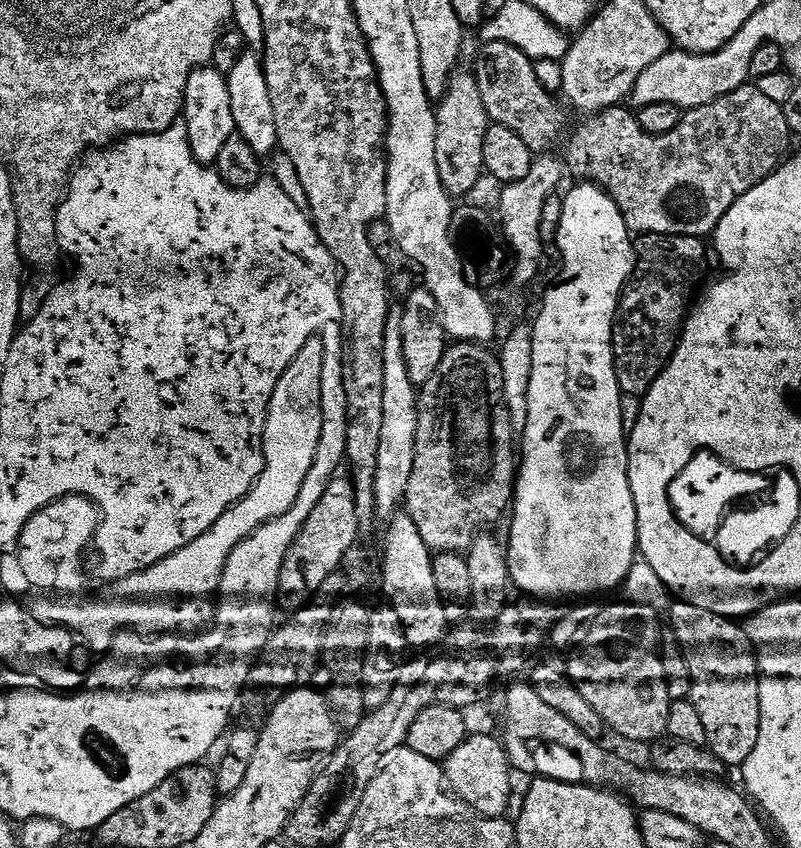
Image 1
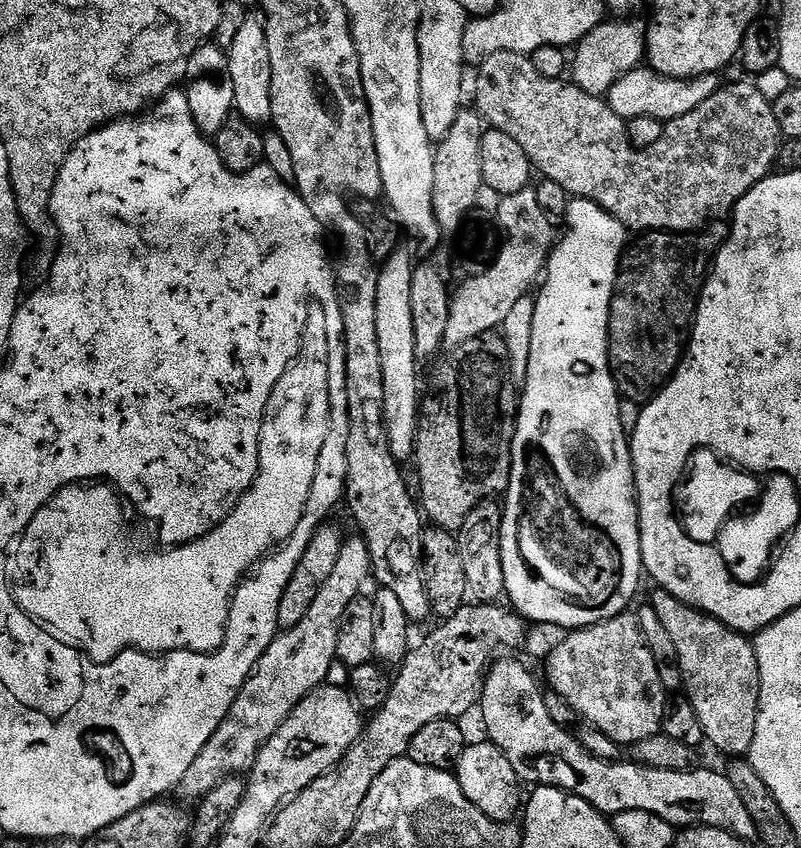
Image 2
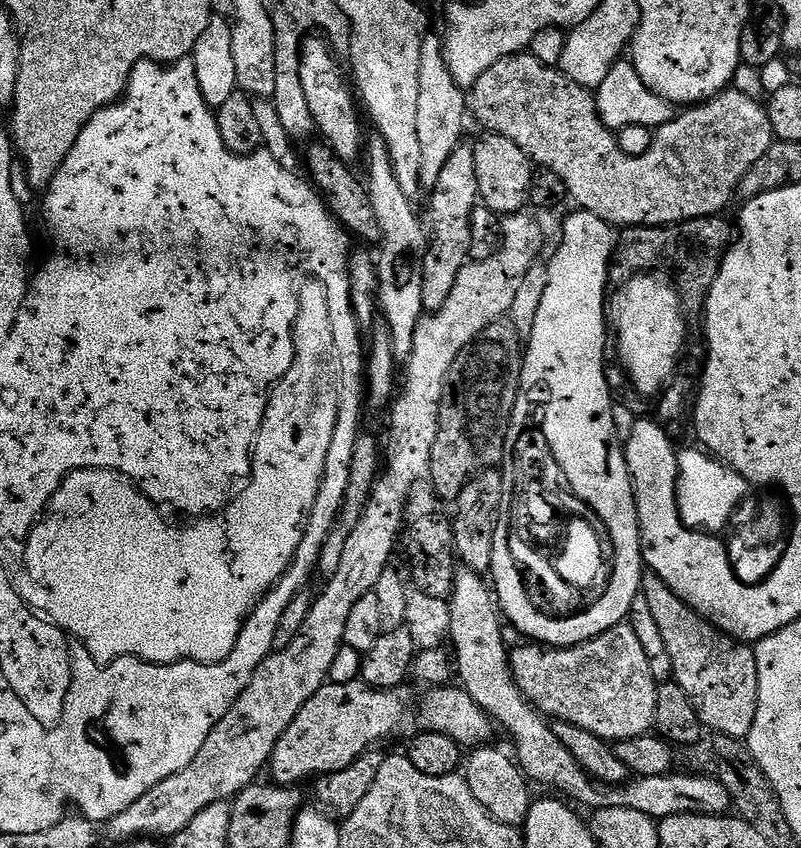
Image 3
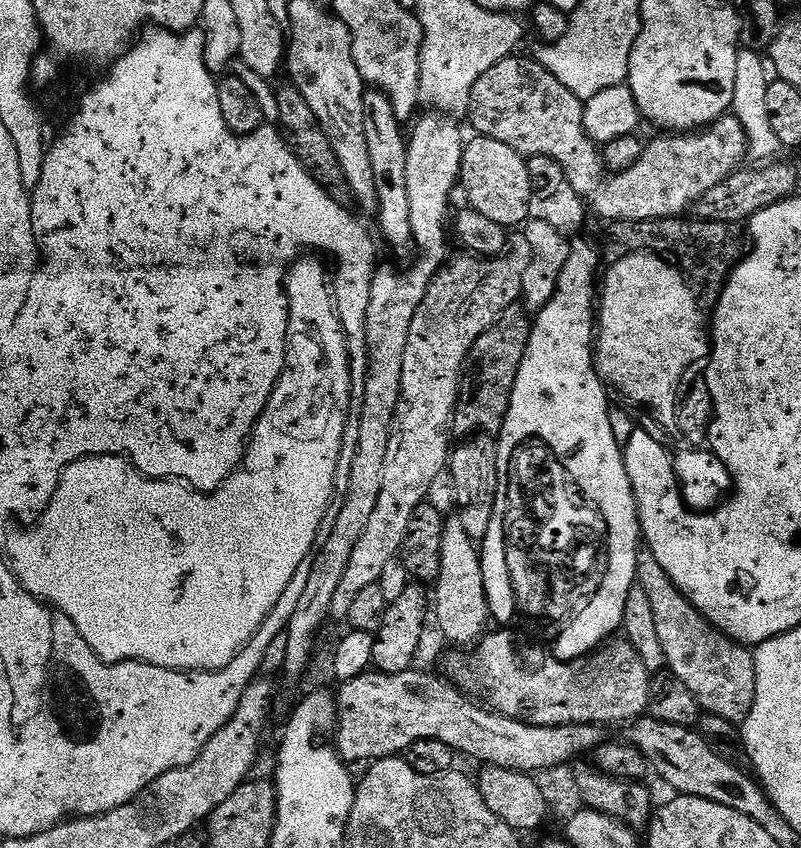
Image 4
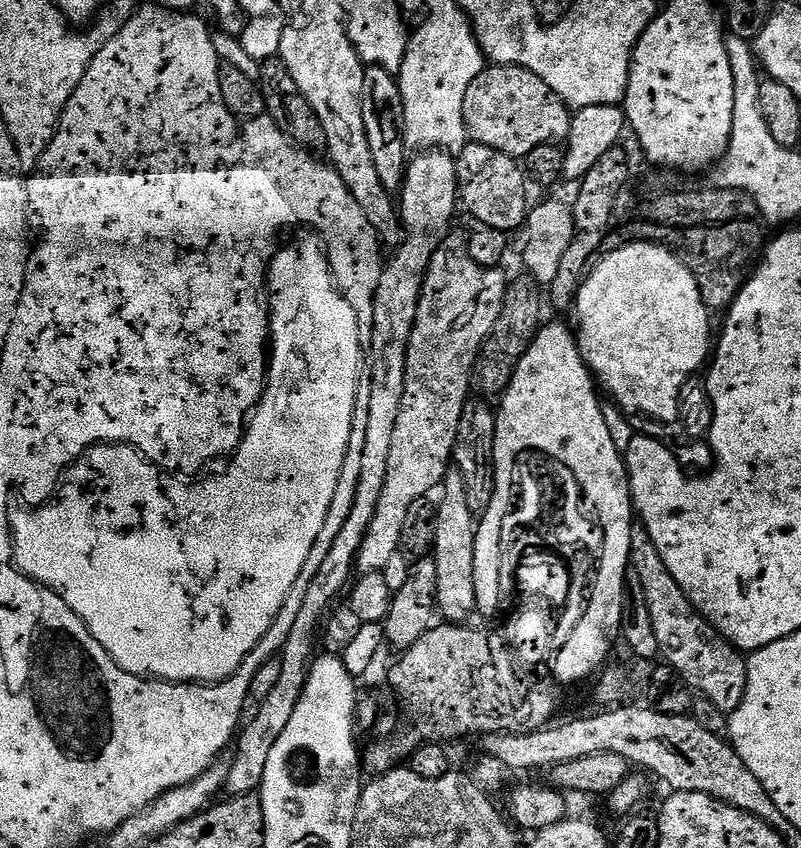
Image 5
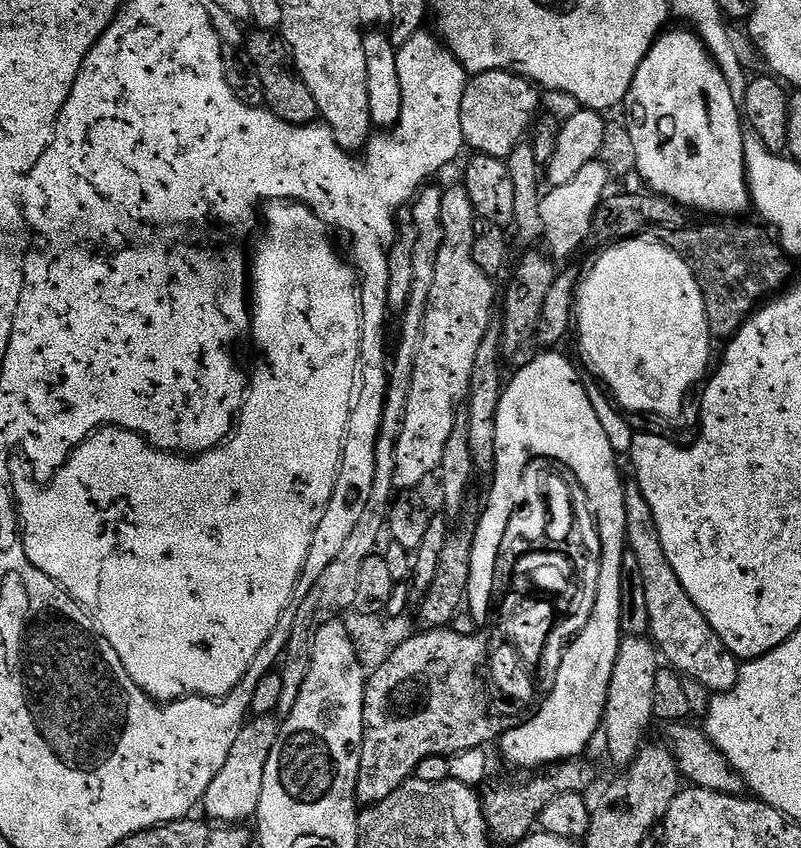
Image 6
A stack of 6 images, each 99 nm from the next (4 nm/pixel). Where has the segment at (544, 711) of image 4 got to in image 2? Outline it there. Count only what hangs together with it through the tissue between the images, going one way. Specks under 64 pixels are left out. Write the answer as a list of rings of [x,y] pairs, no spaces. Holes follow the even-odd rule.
[[[631,611],[591,624],[588,628],[569,631],[568,636],[548,656],[544,672],[548,675],[547,687],[557,692],[577,712],[581,721],[592,724],[606,738],[621,746],[631,746],[651,736],[661,735],[666,693],[660,677],[661,665],[654,658],[650,646],[640,629],[638,618]]]

